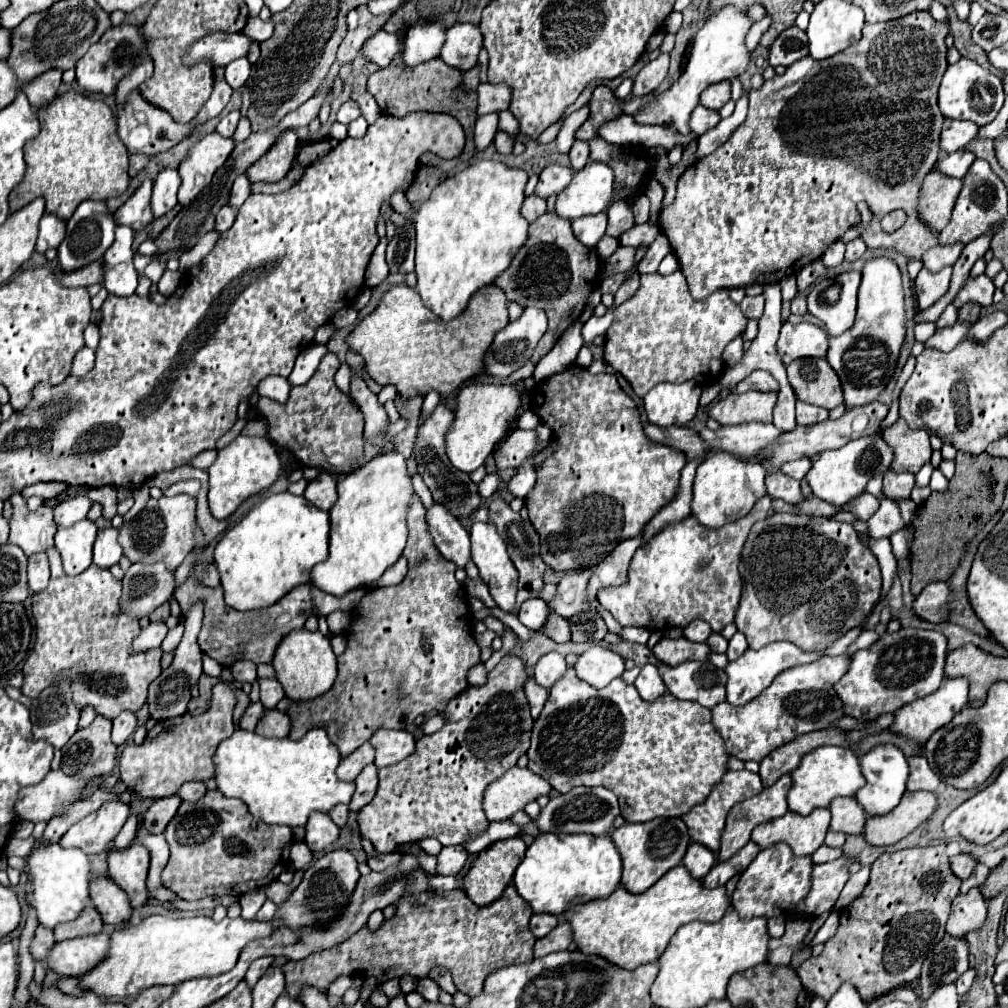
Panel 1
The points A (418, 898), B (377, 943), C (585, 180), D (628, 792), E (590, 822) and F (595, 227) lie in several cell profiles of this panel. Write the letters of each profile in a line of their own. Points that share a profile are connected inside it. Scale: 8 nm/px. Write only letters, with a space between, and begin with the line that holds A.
A B
C
D
E
F

